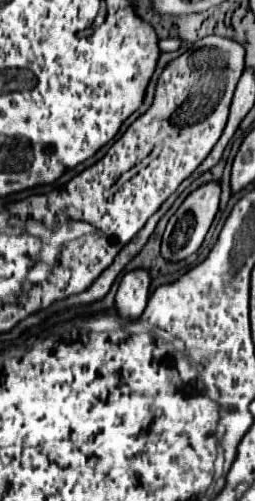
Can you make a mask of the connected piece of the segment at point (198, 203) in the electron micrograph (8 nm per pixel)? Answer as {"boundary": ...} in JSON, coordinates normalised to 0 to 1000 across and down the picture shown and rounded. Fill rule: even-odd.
{"boundary":[[[824,363],[808,371],[784,371],[776,379],[761,379],[714,403],[714,411],[659,439],[659,451],[651,451],[643,471],[635,471],[627,507],[635,507],[635,515],[651,523],[714,523],[792,491],[800,471],[816,467],[824,447],[831,447],[831,439],[839,439],[839,431],[855,423],[855,403],[863,403],[863,367],[839,367],[839,363]]]}

